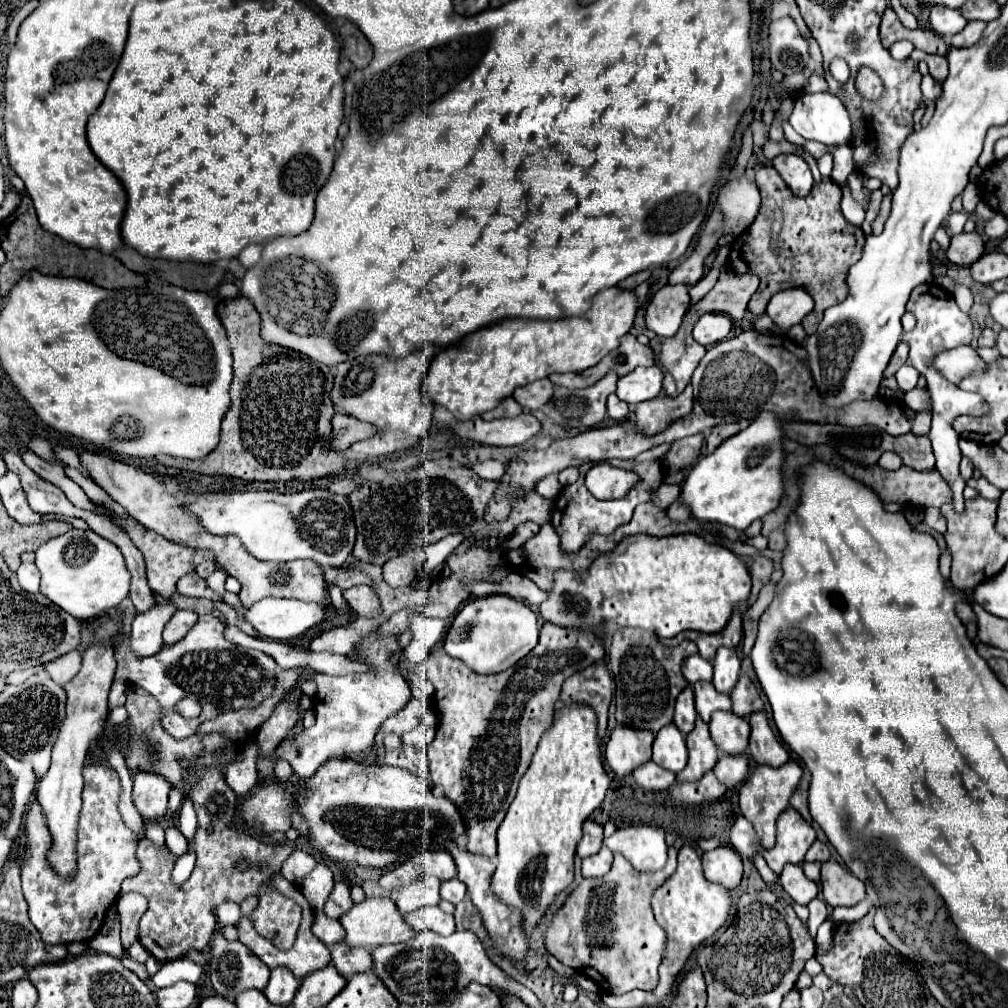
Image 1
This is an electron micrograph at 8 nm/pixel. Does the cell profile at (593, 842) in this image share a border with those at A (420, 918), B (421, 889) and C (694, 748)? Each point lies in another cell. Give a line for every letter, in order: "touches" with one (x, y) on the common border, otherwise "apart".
A: apart
B: apart
C: apart

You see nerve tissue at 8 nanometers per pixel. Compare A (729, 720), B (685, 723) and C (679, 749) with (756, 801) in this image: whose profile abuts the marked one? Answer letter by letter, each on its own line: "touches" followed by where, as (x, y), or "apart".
A: apart
B: apart
C: apart

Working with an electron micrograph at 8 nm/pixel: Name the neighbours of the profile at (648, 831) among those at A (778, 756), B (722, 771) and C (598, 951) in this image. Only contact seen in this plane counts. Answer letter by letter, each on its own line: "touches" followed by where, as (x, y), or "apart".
A: apart
B: apart
C: touches (634, 867)

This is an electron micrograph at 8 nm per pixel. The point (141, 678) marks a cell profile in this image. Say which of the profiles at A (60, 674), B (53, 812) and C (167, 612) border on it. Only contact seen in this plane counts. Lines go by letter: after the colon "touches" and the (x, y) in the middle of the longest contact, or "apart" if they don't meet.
A: apart
B: touches (115, 661)
C: touches (142, 656)

